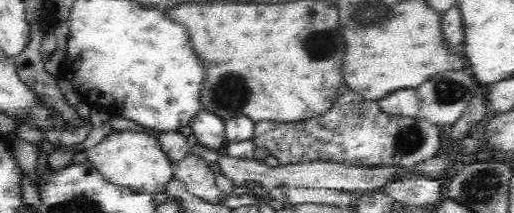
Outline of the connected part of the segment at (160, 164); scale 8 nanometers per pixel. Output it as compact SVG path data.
M113 130L99 144L87 150L87 160L112 184L151 195L165 192L165 186L175 171L175 165L162 151L160 142L147 131Z

